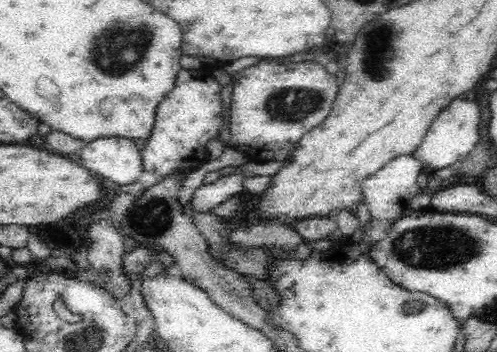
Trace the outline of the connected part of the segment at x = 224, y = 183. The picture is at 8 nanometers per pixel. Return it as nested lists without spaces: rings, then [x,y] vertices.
[[[242,174],[222,176],[212,183],[202,184],[193,193],[189,208],[199,213],[208,213],[242,192],[245,177]]]

